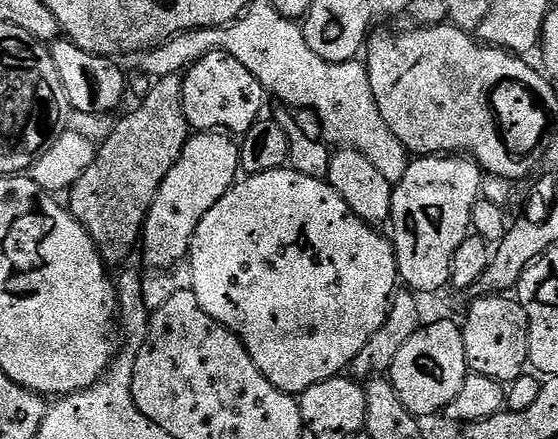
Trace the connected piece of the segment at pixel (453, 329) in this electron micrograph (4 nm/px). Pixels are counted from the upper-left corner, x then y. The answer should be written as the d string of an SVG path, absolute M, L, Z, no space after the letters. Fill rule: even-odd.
M447 319L438 322L426 321L399 348L399 356L395 356L395 364L391 364L388 379L393 383L395 392L399 392L399 400L416 414L418 419L425 420L428 414L440 415L451 400L455 400L455 392L463 388L463 380L470 374L467 356L463 348L462 327Z

